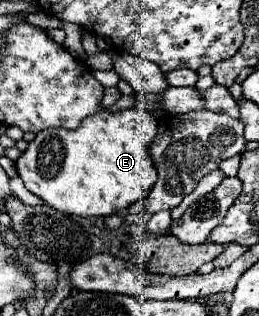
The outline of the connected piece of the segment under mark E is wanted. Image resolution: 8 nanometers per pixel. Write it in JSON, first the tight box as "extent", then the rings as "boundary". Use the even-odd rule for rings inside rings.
{"extent":[16,108,158,217],"boundary":[[[102,108],[94,116],[88,116],[76,130],[40,130],[16,160],[18,176],[32,194],[66,214],[108,217],[126,214],[127,209],[138,202],[142,202],[146,210],[144,198],[156,182],[149,152],[156,132],[158,120],[140,108],[120,112]]]}

